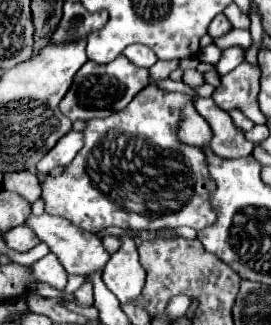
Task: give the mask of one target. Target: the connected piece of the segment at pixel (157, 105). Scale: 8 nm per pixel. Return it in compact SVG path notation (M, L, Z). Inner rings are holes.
M148 84L118 114L86 122L84 146L64 174L42 180L46 212L90 232L112 226L122 230L180 226L204 230L214 224L214 218L218 218L218 212L210 206L214 180L208 174L204 150L178 140L182 110L188 102L192 102L188 94L166 92Z

